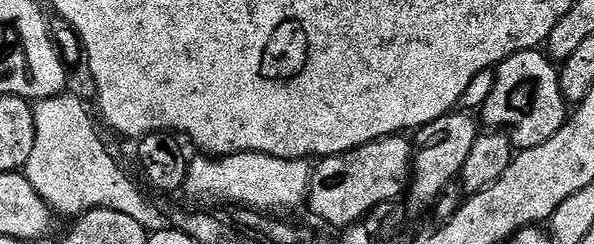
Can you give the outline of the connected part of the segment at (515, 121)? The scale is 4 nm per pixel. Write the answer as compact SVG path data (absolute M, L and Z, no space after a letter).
M539 49L521 51L508 61L502 61L494 70L495 82L483 101L481 121L488 130L506 131L511 144L522 151L541 147L566 123L569 116L569 102L563 97L559 82L559 69L550 56Z

